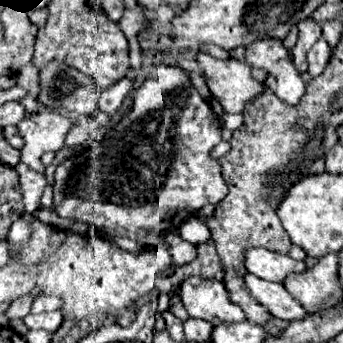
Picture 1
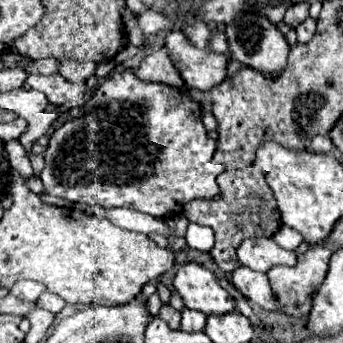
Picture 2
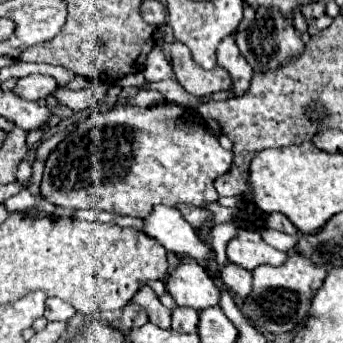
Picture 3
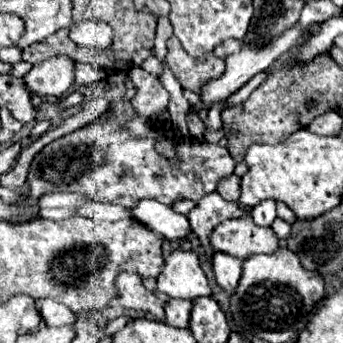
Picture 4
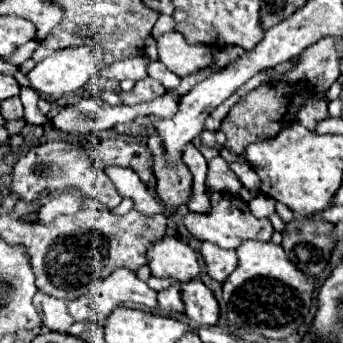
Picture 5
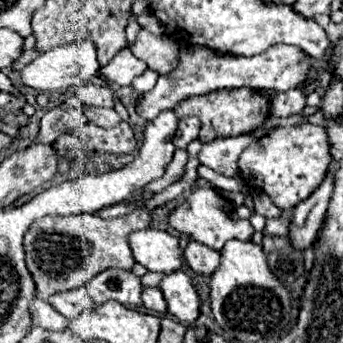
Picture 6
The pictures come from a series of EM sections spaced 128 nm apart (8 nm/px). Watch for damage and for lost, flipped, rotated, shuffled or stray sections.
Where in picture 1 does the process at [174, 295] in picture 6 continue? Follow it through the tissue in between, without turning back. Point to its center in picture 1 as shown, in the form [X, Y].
[236, 341]

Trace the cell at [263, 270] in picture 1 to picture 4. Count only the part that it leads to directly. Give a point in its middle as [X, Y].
[239, 236]

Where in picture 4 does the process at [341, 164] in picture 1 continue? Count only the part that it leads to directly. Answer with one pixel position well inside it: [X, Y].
[330, 125]

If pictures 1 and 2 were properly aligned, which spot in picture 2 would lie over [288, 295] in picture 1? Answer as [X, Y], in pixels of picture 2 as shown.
[284, 295]

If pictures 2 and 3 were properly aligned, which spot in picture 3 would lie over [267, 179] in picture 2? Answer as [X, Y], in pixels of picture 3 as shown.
[265, 186]

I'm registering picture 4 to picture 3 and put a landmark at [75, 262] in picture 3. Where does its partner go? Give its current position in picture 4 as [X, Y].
[72, 264]

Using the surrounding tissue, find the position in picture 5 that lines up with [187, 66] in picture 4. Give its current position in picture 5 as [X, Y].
[188, 66]

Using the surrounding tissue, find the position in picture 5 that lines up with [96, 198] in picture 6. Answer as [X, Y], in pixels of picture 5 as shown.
[110, 191]

